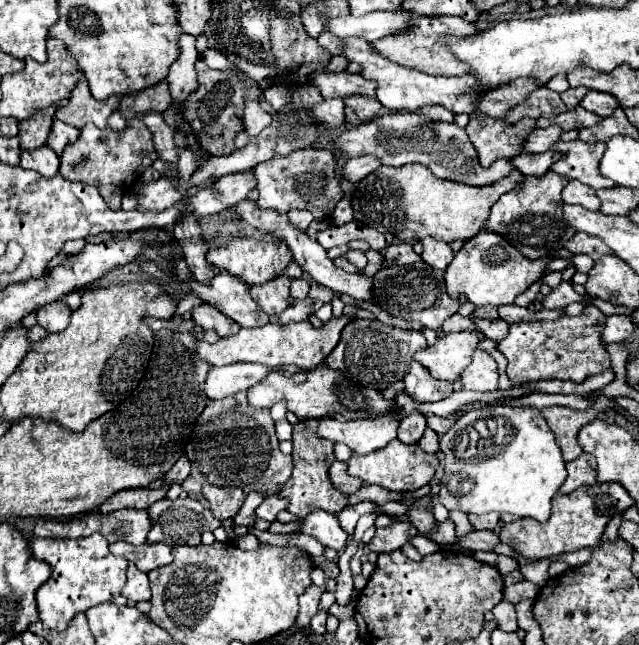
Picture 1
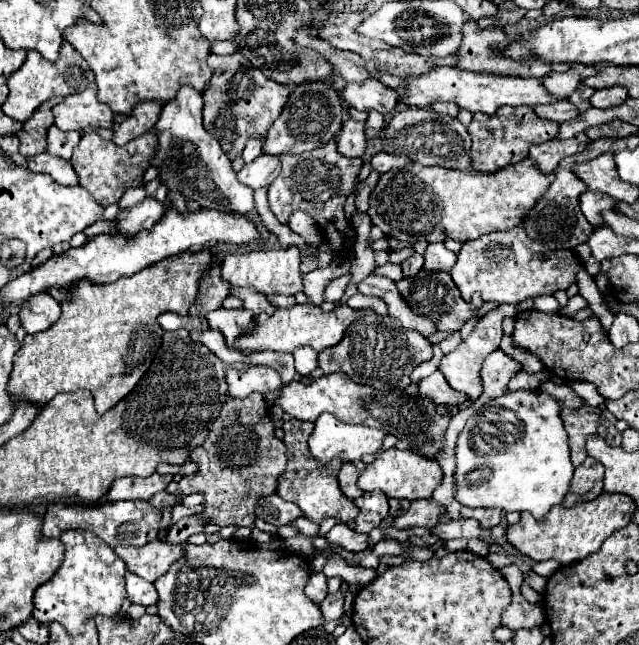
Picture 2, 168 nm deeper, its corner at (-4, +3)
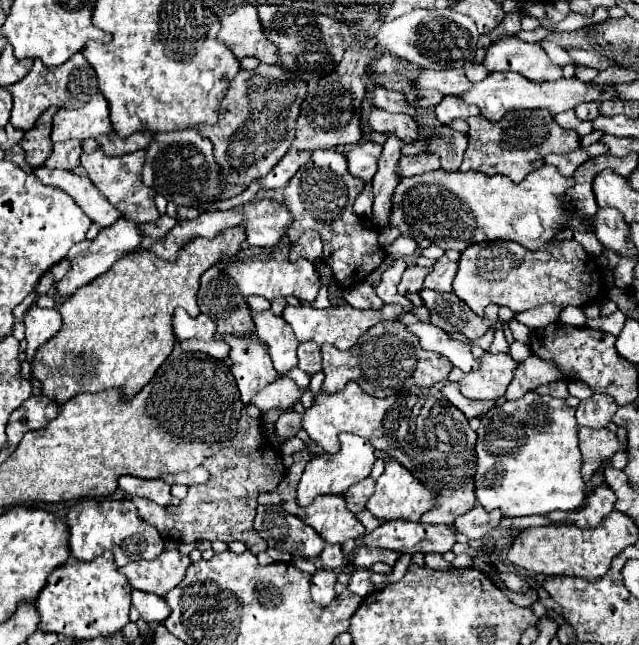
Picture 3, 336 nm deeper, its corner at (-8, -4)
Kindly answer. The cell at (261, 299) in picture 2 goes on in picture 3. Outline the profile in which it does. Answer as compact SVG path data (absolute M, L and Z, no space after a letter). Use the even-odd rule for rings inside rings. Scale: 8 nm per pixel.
M271 310L255 314L255 334L259 340L267 344L267 352L271 356L271 362L277 370L277 374L287 374L291 368L297 366L297 340L291 332L291 326L275 316Z

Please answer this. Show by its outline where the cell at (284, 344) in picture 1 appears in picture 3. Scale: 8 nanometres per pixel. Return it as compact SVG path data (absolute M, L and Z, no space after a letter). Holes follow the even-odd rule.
M345 304L345 306L331 306L325 310L317 310L313 306L297 306L297 308L287 306L283 312L283 318L291 324L299 342L315 340L317 344L333 344L339 350L347 350L357 344L359 336L363 336L363 332L367 332L367 328L371 328L383 320L399 320L403 314L407 314L407 310L401 306L395 306L395 304L383 304L379 310L373 310L373 308L357 310L349 304Z

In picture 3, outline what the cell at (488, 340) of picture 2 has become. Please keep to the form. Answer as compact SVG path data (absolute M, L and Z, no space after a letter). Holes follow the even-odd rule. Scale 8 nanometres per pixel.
M489 354L481 358L481 368L465 374L461 384L461 394L469 400L497 400L505 396L507 384L513 380L513 372L519 366L509 354Z

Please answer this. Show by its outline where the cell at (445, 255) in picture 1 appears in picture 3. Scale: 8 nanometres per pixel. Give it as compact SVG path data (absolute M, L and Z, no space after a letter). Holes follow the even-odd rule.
M441 256L427 274L425 288L435 292L451 292L451 282L455 274L457 274L457 262L451 262L447 256Z

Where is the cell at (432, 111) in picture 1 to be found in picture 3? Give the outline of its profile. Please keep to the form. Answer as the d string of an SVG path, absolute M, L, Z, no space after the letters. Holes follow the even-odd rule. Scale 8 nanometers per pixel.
M445 96L435 106L435 112L437 112L437 120L441 124L449 124L455 118L469 118L469 116L479 114L479 108L471 106L471 104L465 104L461 96Z

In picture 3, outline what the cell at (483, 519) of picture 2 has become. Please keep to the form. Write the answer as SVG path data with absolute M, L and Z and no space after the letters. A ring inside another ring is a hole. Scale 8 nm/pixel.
M479 504L475 508L471 508L467 514L455 518L453 526L465 534L467 538L475 540L475 538L483 538L487 532L491 532L493 528L497 528L497 524L501 522L503 514L499 510L493 512L485 512Z

